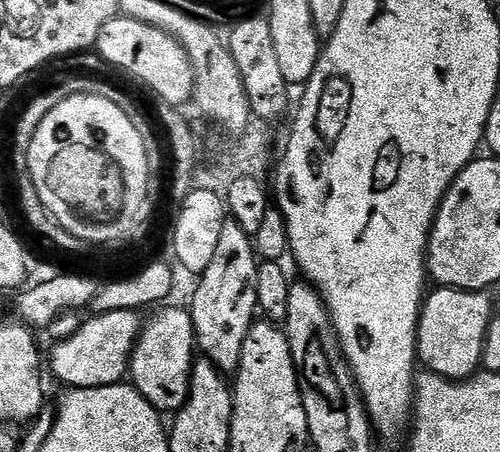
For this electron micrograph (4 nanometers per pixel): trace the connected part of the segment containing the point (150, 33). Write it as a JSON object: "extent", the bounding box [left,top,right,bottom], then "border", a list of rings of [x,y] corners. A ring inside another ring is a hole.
{"extent":[95,16,194,107],"border":[[[115,16],[107,23],[107,27],[103,27],[103,31],[99,31],[95,49],[96,52],[101,52],[103,60],[110,61],[115,68],[122,69],[123,72],[130,73],[133,77],[138,77],[151,92],[158,93],[169,104],[169,107],[177,107],[173,105],[181,105],[188,97],[190,100],[194,96],[193,68],[189,62],[189,56],[185,53],[185,48],[171,35],[167,35],[147,23],[139,23],[130,17]]]}

